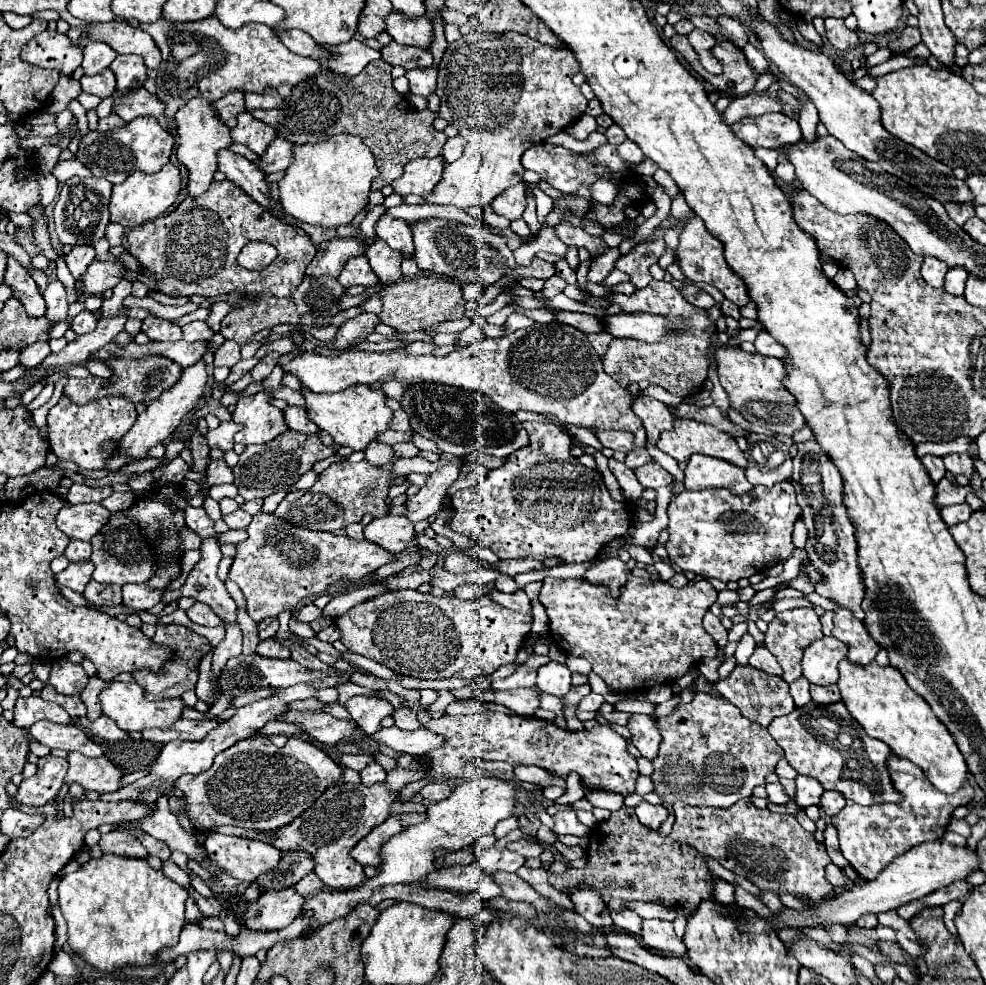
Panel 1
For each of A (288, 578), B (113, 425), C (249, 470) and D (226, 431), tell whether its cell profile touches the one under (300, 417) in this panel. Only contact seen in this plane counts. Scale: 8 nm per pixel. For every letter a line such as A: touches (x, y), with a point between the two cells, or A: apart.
A: apart
B: apart
C: touches (302, 433)
D: apart

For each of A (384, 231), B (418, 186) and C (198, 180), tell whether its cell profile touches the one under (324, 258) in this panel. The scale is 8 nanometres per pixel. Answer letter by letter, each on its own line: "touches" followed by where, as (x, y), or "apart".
A: apart
B: apart
C: apart

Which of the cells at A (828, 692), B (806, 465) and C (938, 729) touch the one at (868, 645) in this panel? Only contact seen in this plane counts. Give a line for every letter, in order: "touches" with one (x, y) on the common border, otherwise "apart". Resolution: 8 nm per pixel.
A: apart
B: touches (839, 605)
C: touches (858, 664)

